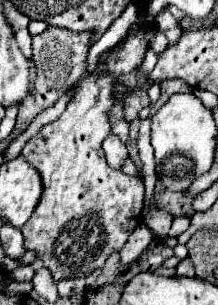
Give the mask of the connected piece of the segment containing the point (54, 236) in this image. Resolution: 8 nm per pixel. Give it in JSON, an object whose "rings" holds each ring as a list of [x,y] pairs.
{"rings":[[[147,29],[135,37],[127,37],[121,47],[107,51],[101,57],[97,71],[87,73],[85,77],[81,77],[75,83],[73,99],[67,105],[67,109],[63,111],[63,115],[57,121],[45,125],[21,151],[21,155],[27,159],[27,163],[31,163],[39,171],[41,181],[43,181],[43,193],[41,193],[39,205],[35,207],[35,213],[29,217],[29,221],[23,225],[21,233],[25,237],[25,249],[37,253],[37,257],[51,271],[53,281],[87,277],[93,271],[101,269],[105,265],[107,257],[115,251],[121,251],[121,247],[127,243],[129,235],[141,223],[139,217],[144,208],[145,194],[143,180],[111,169],[105,161],[105,153],[101,151],[101,143],[111,133],[107,113],[111,111],[115,77],[129,73],[137,65],[141,65],[151,37],[153,37],[153,33]]]}

